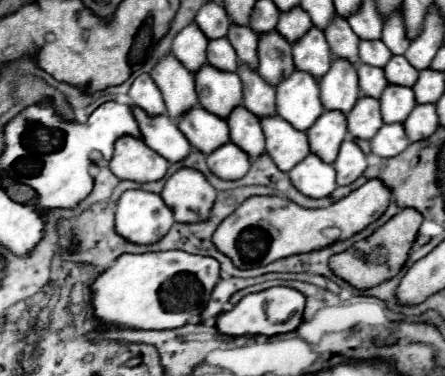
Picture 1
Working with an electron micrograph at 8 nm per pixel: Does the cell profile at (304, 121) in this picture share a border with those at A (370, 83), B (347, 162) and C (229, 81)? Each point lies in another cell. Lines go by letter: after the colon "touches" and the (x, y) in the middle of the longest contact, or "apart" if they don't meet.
A: apart
B: apart
C: apart

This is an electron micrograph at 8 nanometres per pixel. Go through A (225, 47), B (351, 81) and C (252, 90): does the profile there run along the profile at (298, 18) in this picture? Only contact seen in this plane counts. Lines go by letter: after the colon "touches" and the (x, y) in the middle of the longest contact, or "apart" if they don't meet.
A: apart
B: apart
C: apart

